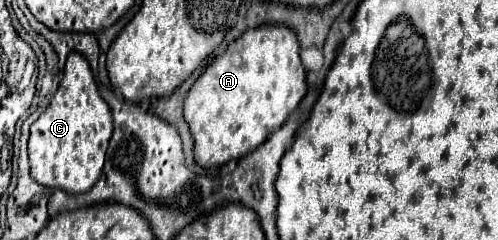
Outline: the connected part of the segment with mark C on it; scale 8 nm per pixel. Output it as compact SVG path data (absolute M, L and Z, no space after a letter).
M73 51L67 57L61 83L59 83L49 107L31 125L31 135L29 135L31 177L45 187L63 189L67 193L89 191L97 183L97 179L101 177L105 151L107 151L111 133L113 133L113 117L111 117L111 111L109 111L109 105L97 93L97 85L95 85L95 79L93 79L93 73L91 73L91 67L87 63L87 59L81 53Z

